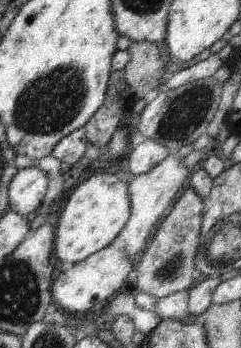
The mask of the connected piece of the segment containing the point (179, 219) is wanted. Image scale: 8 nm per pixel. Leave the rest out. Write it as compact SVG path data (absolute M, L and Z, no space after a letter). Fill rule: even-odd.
M191 187L177 200L173 210L159 224L153 239L138 263L134 288L156 299L187 291L198 280L195 257L202 227L203 200Z

